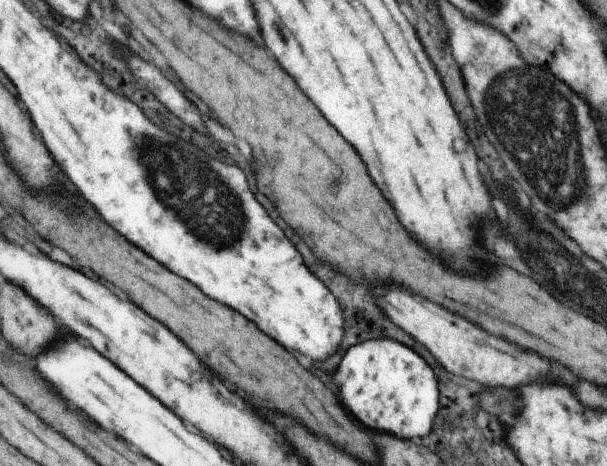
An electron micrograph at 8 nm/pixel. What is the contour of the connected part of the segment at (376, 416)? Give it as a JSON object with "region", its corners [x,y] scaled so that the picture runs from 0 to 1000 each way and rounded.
{"region":[[[636,725],[603,730],[596,738],[586,738],[567,755],[547,807],[547,820],[557,828],[555,854],[563,880],[570,884],[570,876],[577,876],[575,897],[580,899],[583,893],[586,910],[600,914],[606,927],[646,931],[672,944],[682,936],[699,940],[708,931],[708,910],[722,884],[722,833],[705,781],[675,747]]]}

